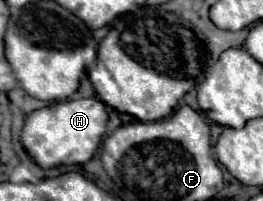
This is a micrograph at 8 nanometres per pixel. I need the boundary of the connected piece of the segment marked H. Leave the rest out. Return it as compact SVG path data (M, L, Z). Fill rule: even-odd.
M79 98L52 103L31 112L25 118L21 142L27 154L41 168L53 168L59 164L85 164L95 156L106 133L107 121L105 104L97 98Z

